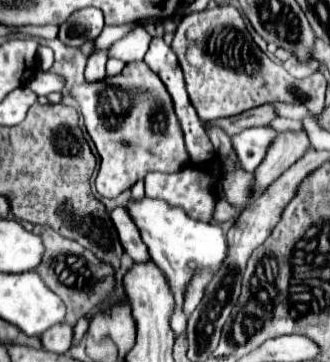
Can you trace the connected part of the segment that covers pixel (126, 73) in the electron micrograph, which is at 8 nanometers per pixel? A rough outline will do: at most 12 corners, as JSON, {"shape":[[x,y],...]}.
{"shape":[[146,62],[74,84],[116,198],[190,164],[174,102]]}

